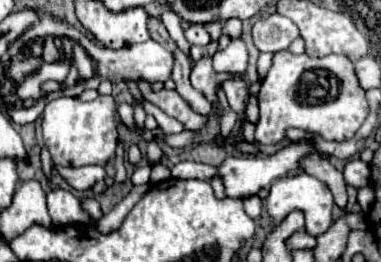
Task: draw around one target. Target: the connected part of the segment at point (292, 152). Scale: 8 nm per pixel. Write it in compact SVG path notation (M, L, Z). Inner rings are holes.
M297 139L297 141L291 141L289 145L281 147L275 155L269 155L269 157L233 157L231 155L217 167L217 173L225 181L227 197L251 197L251 195L257 195L259 189L269 187L273 181L297 171L301 167L301 161L307 155L323 155L323 153L315 147L313 139Z

